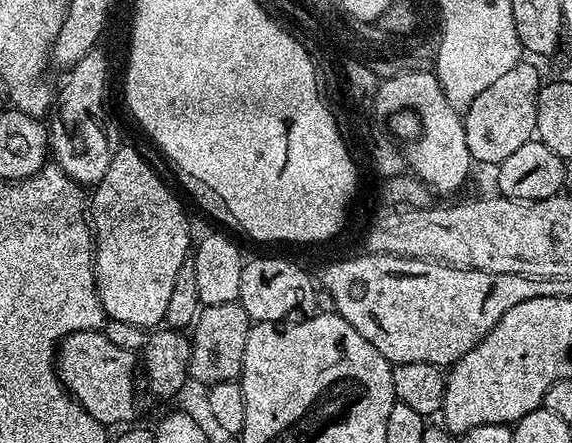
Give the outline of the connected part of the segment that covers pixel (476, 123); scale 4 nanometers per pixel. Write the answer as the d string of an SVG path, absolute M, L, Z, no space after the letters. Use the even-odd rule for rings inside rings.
M520 61L513 65L513 69L508 69L501 77L497 77L497 81L489 85L489 89L473 97L461 118L465 129L465 145L469 145L469 153L476 164L501 164L505 157L521 149L521 145L532 142L537 125L537 97L540 86L538 69L531 63Z

